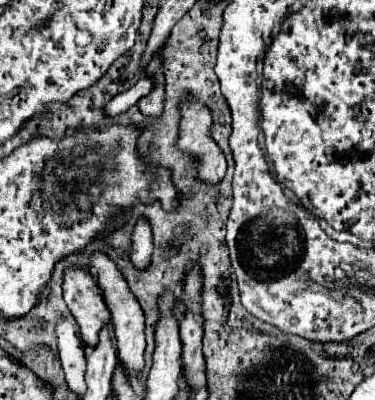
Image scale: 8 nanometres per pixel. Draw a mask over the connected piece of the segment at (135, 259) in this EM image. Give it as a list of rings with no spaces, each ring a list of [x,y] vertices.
[[[141,216],[131,234],[129,262],[133,264],[133,268],[147,268],[151,254],[153,254],[153,232],[149,228],[149,222]]]

